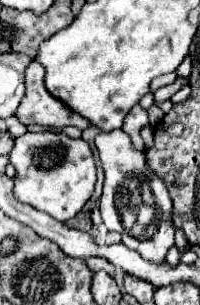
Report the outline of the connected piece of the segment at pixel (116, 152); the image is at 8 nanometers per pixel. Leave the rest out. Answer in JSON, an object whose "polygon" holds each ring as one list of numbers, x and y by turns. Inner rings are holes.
{"polygon":[[124,130,100,132,96,136,102,168,106,174,104,194,100,198,100,216,108,230,118,230,122,242,134,248,146,260,164,260,168,248,174,244,172,200,166,184,146,164,146,150,136,150]]}

